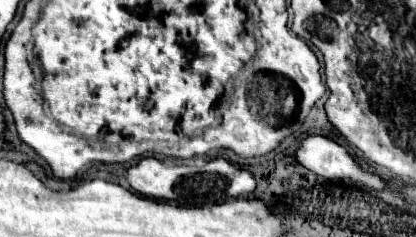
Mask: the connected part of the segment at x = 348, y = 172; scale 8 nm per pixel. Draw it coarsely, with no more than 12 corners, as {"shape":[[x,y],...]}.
{"shape":[[322,135],[302,141],[298,163],[324,179],[382,189],[350,153]]}

